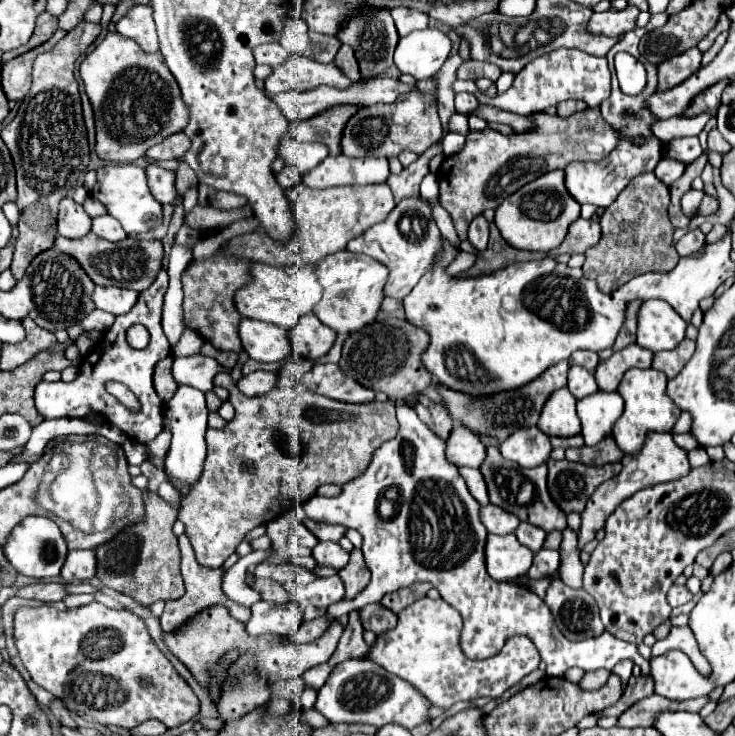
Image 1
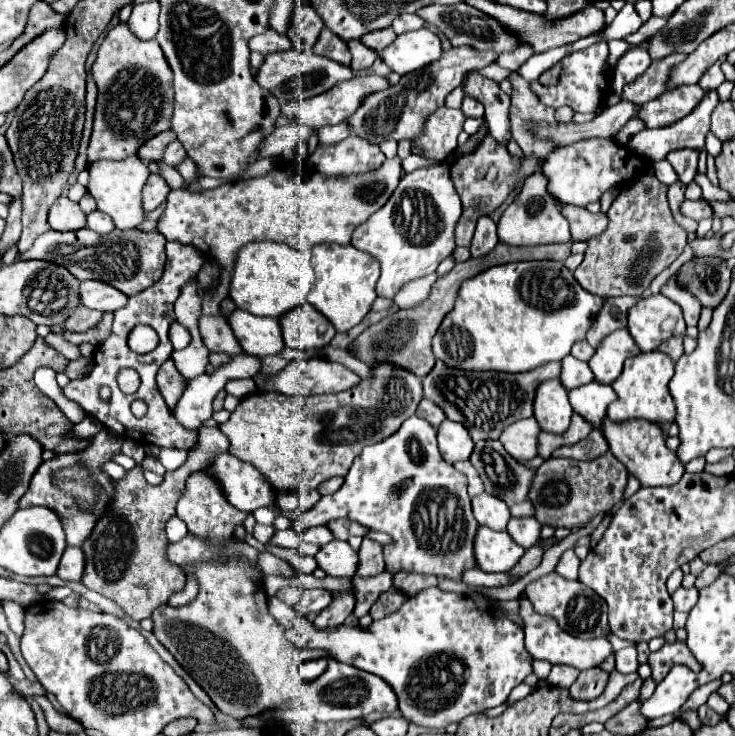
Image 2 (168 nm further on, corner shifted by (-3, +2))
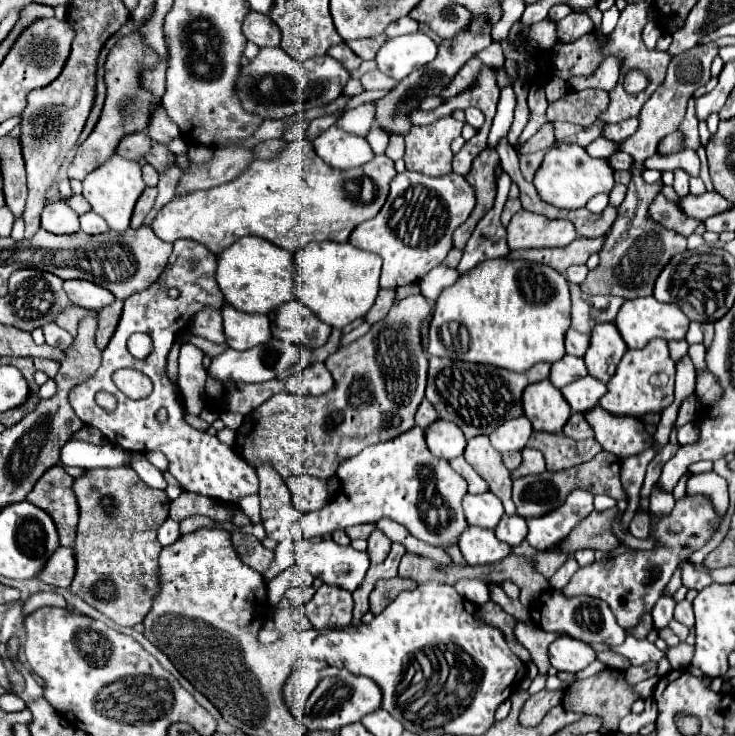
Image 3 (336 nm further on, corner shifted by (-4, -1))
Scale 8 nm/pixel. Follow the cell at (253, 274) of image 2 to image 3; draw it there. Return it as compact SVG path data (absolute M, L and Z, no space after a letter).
M241 237L217 255L215 281L227 303L245 313L273 313L281 303L291 301L293 295L293 257L289 251L269 243L261 237Z

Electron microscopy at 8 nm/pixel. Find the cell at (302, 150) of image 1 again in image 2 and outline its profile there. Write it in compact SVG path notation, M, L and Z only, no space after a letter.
M346 122L336 126L324 126L318 130L318 146L332 146L348 136L350 136L350 128Z

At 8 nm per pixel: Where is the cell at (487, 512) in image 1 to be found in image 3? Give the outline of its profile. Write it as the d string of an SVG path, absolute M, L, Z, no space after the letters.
M491 491L481 495L467 493L463 497L463 511L469 525L485 527L485 529L495 529L501 515L505 513L501 501Z

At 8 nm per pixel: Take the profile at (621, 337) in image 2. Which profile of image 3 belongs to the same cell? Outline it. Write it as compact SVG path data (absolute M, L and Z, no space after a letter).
M597 323L591 331L591 343L585 353L585 367L587 373L603 383L607 383L615 369L617 363L621 361L627 345L621 339L617 327L613 323Z

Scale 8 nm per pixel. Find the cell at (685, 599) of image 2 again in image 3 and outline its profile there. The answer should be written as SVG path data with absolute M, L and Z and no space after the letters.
M683 599L681 603L677 603L675 605L675 615L673 615L679 623L683 623L683 625L687 625L687 627L693 627L693 623L695 623L695 619L693 619L693 605L687 601L687 599Z

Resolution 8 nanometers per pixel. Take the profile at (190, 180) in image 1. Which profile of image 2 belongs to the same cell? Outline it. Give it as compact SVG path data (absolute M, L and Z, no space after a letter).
M178 140L172 142L172 144L166 148L166 152L164 152L164 162L166 162L168 166L172 166L172 168L178 168L178 164L182 164L184 158L186 158L184 146L182 146Z

